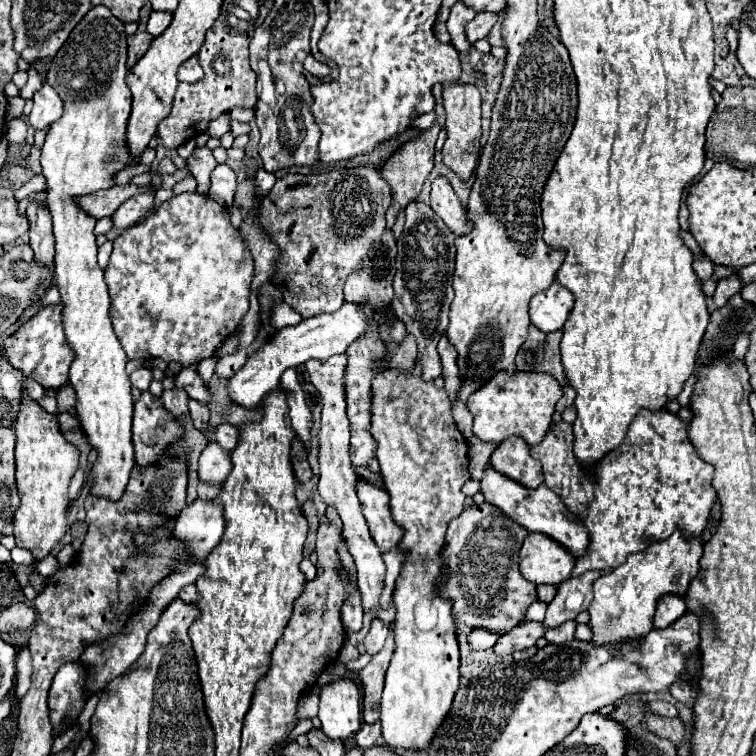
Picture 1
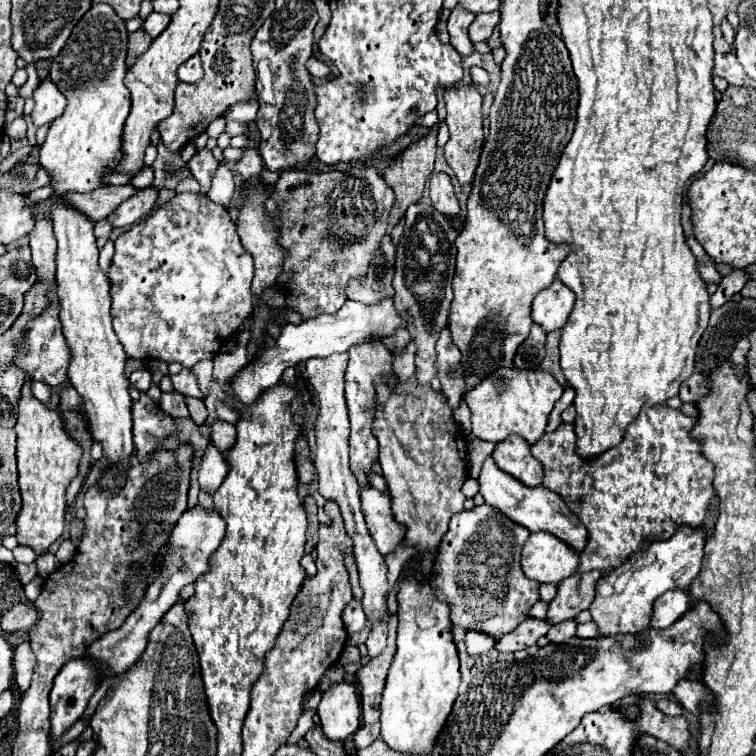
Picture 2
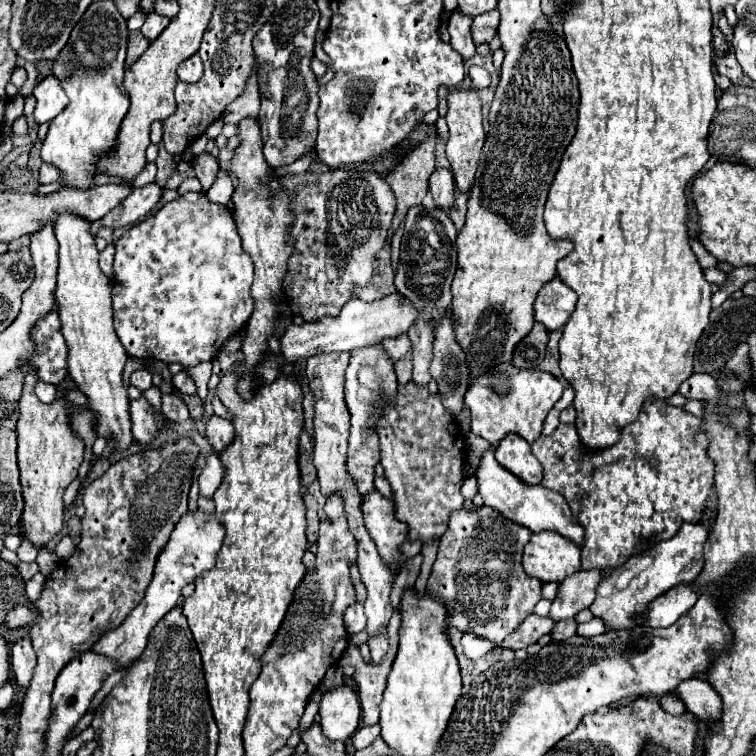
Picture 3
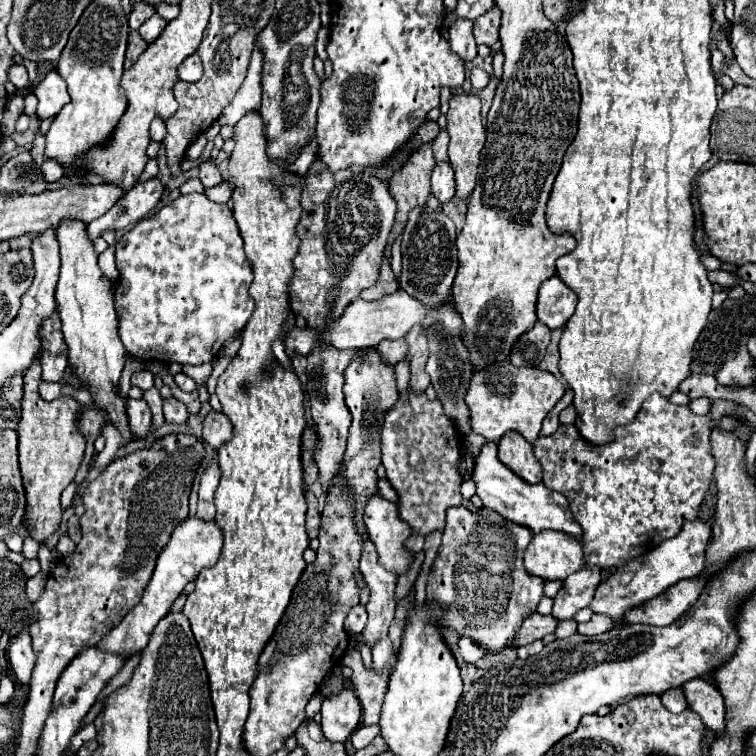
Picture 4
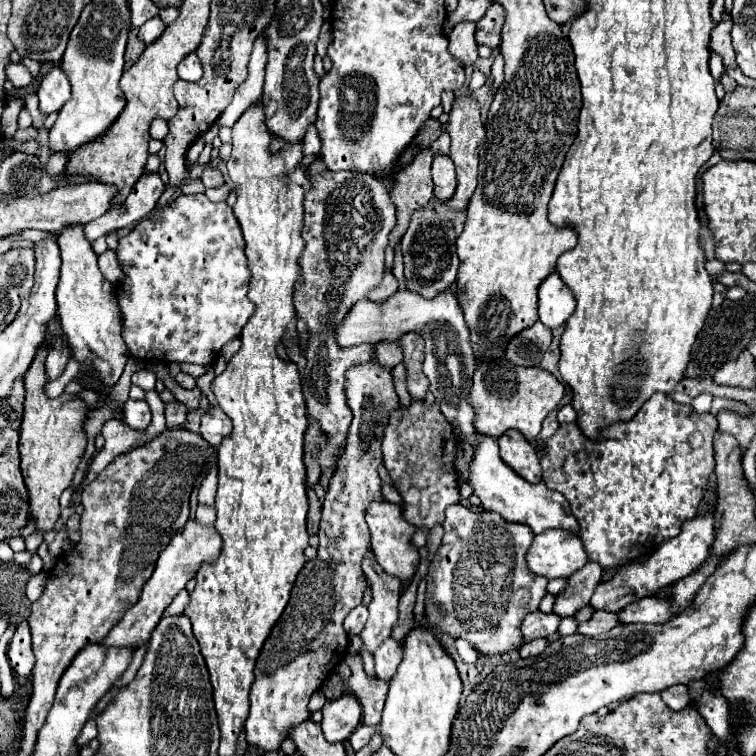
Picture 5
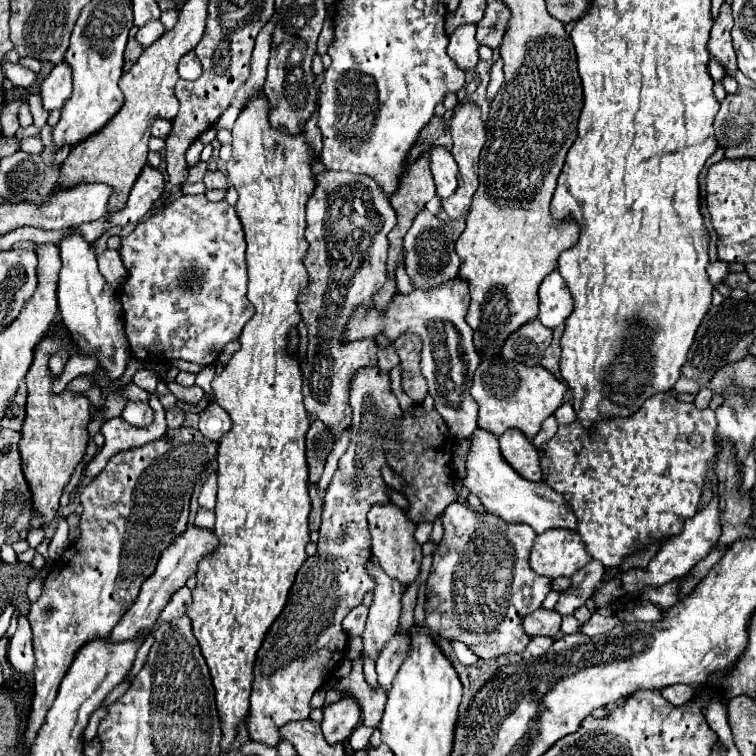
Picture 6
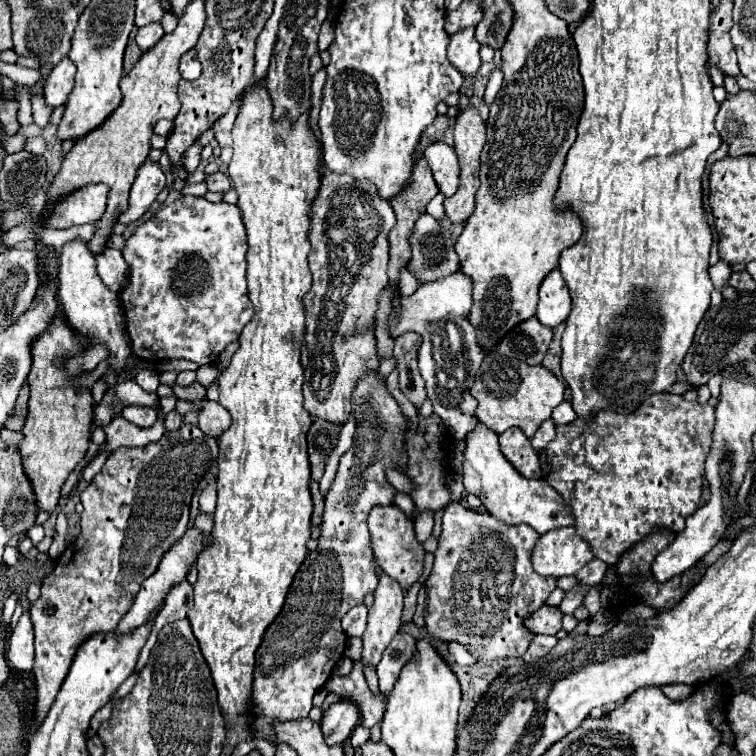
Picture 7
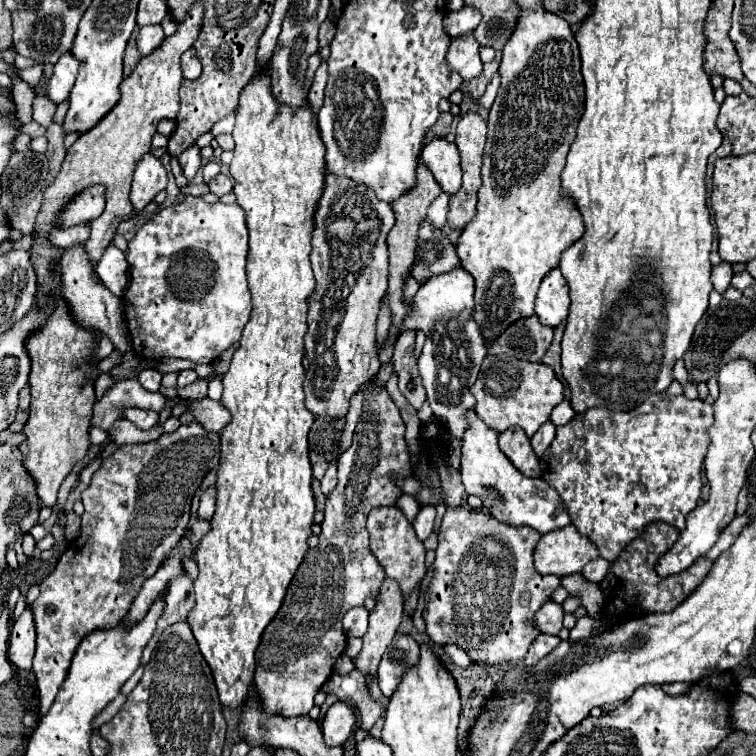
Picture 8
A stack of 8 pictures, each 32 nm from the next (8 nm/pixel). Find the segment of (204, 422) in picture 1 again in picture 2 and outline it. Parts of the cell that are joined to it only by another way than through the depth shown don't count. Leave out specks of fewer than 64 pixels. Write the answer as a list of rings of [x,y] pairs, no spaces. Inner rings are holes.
[[[186,398],[186,404],[188,404],[188,410],[190,410],[190,418],[196,424],[202,424],[208,418],[206,406],[204,406],[204,402],[200,398]]]

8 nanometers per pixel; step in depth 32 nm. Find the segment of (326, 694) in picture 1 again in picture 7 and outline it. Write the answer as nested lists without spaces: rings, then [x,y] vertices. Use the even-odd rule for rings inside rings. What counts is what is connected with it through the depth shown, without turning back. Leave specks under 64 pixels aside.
[[[340,700],[332,704],[324,712],[322,722],[320,722],[326,744],[334,746],[334,744],[342,744],[344,740],[348,740],[356,722],[358,722],[358,708],[352,702]]]

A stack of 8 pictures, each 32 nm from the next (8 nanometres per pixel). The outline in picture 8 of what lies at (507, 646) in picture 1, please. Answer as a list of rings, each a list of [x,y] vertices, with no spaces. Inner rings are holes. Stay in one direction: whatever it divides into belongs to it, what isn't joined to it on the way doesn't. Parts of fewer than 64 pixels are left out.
[[[548,600],[540,612],[536,612],[536,626],[544,634],[558,634],[562,630],[562,618],[564,618],[564,608],[562,604]]]

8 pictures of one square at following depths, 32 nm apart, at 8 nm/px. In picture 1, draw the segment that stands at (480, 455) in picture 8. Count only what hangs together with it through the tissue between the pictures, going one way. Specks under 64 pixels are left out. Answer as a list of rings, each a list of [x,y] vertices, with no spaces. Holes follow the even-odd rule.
[[[490,462],[484,468],[484,476],[480,480],[480,486],[482,486],[480,492],[484,494],[488,504],[500,508],[506,516],[510,516],[514,522],[518,522],[526,530],[548,534],[550,538],[558,540],[564,548],[568,548],[574,556],[582,556],[586,552],[586,548],[588,548],[588,530],[586,530],[586,526],[578,520],[578,516],[574,516],[564,506],[560,496],[554,494],[550,488],[538,486],[536,490],[530,490],[530,488],[518,484],[516,480],[504,476],[502,472],[494,470]]]

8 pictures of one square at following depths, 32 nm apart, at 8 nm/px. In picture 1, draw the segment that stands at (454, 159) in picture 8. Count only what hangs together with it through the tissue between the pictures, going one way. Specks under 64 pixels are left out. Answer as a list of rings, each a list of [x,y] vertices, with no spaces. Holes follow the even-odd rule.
[[[438,176],[436,180],[432,180],[430,206],[438,216],[444,216],[444,222],[448,222],[448,228],[452,228],[452,232],[456,236],[468,232],[466,212],[464,212],[464,208],[460,204],[458,196],[454,194],[448,178]]]

